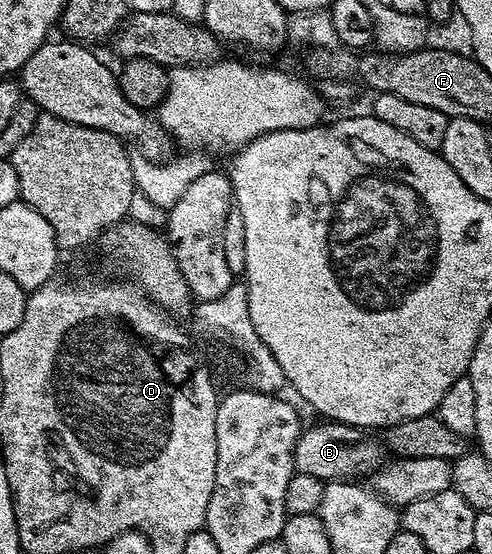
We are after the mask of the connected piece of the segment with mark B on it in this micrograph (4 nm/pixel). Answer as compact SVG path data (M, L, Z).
M317 421L321 423L317 423L314 427L306 426L304 430L302 430L301 435L297 438L297 448L293 450L293 465L296 473L308 473L310 477L319 477L323 481L357 481L362 477L360 475L368 476L369 474L376 473L381 470L383 464L387 459L387 452L383 446L382 440L380 438L372 439L372 434L366 433L362 428L352 427L351 425L347 425L346 423L334 423L332 421Z

